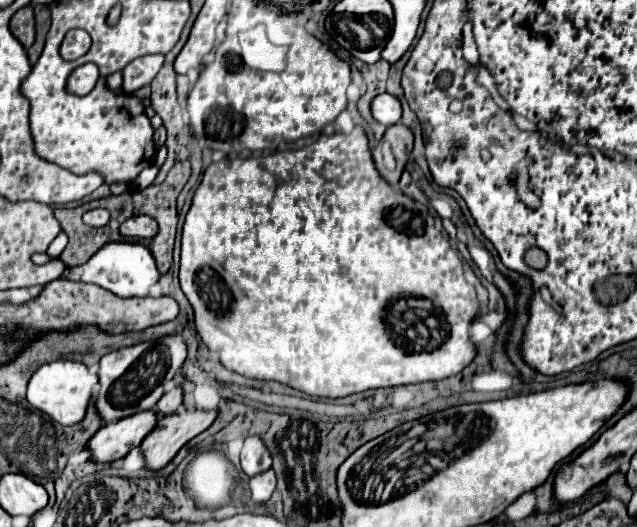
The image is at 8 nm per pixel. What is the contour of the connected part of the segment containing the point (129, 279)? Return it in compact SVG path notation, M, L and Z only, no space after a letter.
M111 242L111 244L103 246L103 250L99 250L87 264L67 268L61 278L93 282L117 296L131 298L131 296L147 296L149 288L159 280L159 272L155 268L155 260L153 260L151 252L145 246L133 244L133 242Z

